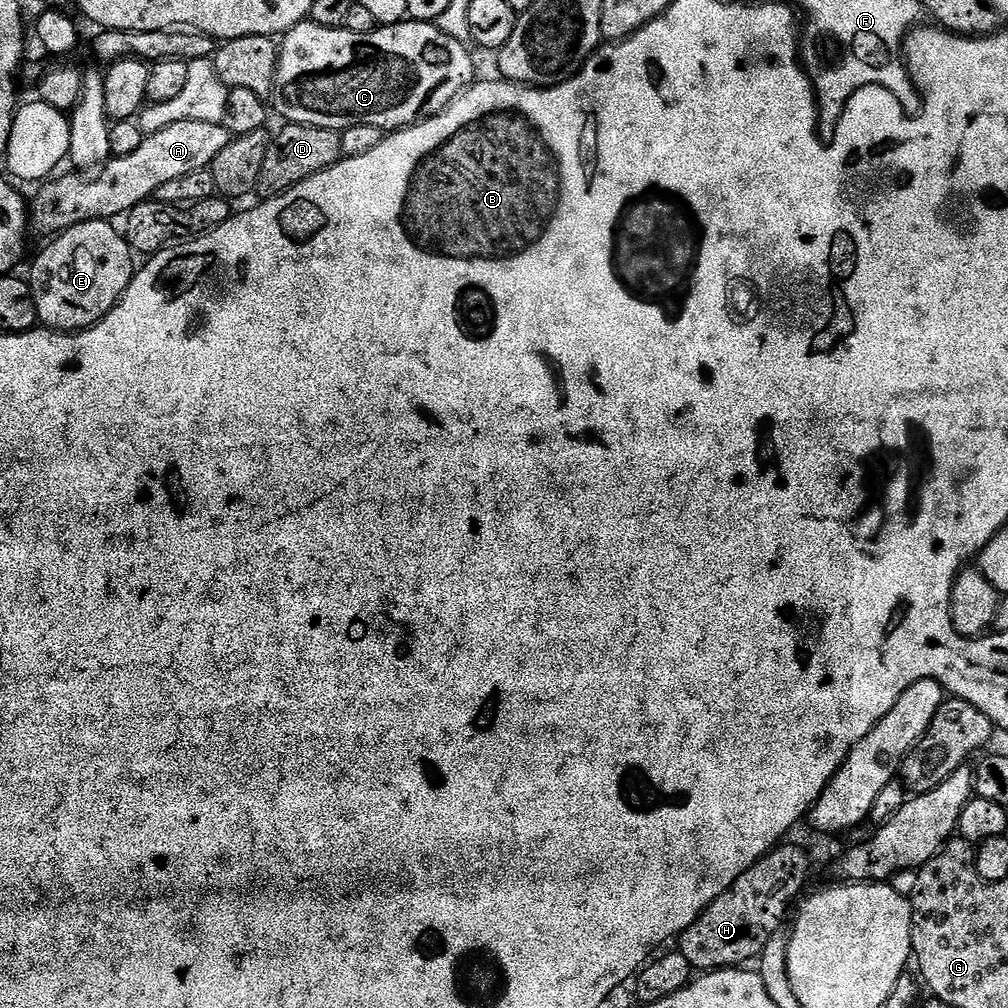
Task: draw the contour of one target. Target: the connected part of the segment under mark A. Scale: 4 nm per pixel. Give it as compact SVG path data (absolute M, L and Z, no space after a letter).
M174 122L174 126L166 126L166 130L145 136L142 146L138 146L134 154L109 159L93 175L97 175L93 180L87 180L84 174L72 174L76 176L64 176L57 184L45 183L36 201L30 204L31 231L43 238L52 238L87 220L111 221L112 216L123 217L143 200L153 199L158 186L165 182L182 178L182 174L194 174L194 170L211 169L214 158L226 150L233 138L232 133L224 129L223 123Z

